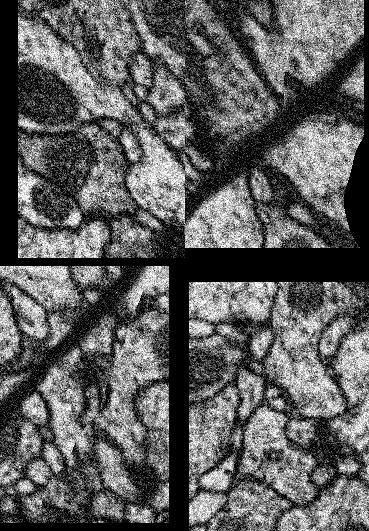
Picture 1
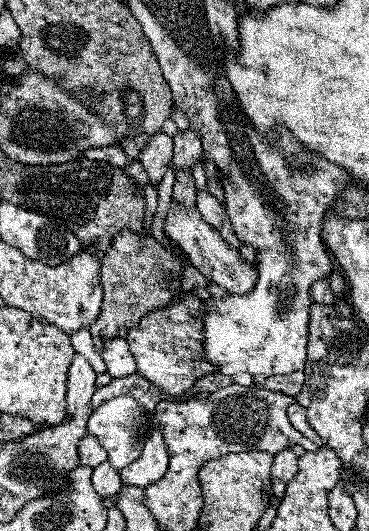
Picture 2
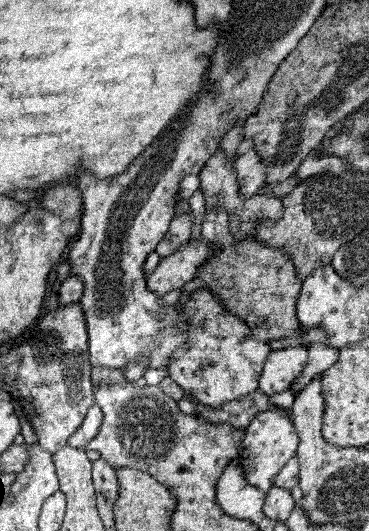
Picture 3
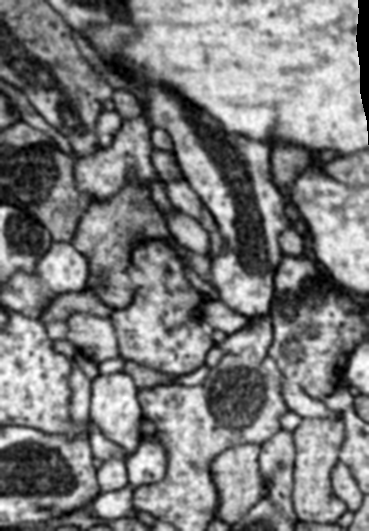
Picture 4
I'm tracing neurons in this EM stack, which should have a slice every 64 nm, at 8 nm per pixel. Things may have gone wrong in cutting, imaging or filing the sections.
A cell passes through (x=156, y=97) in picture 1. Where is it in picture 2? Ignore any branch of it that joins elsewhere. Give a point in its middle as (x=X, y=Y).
(x=188, y=149)

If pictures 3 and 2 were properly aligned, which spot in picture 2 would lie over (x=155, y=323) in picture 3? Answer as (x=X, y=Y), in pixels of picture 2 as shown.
(x=245, y=328)

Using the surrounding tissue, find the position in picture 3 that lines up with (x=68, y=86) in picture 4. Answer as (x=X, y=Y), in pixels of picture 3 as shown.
(x=287, y=121)

